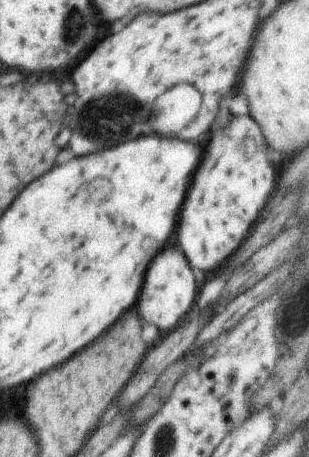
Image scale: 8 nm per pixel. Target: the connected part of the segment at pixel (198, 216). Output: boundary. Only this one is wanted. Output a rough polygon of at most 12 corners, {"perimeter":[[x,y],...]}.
{"perimeter":[[259,125],[217,131],[177,245],[212,276],[276,189]]}

